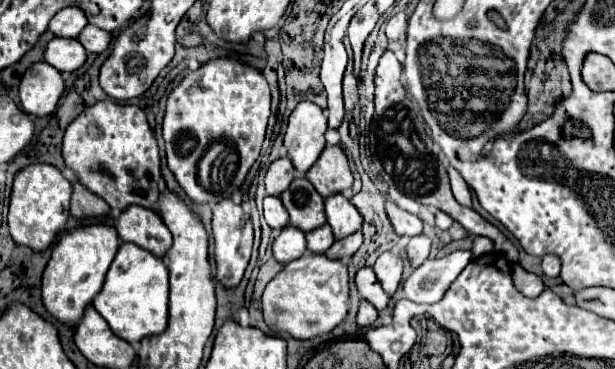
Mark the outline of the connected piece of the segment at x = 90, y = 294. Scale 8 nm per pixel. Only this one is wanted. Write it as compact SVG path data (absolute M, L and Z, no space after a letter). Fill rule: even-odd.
M106 224L76 228L60 238L52 250L52 258L42 274L42 300L46 310L66 326L76 326L94 296L102 290L106 272L118 250L118 232Z

